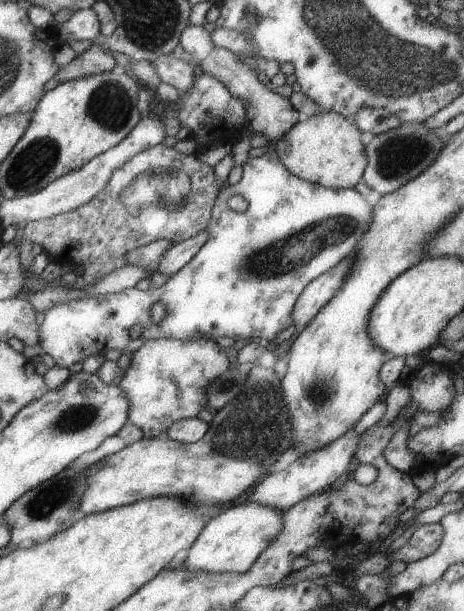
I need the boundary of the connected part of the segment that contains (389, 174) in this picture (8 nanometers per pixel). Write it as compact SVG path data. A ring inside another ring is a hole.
M422 122L402 123L393 130L374 135L372 142L365 147L367 168L363 175L364 182L381 196L395 192L427 170L445 146L446 143L438 138L434 129Z

